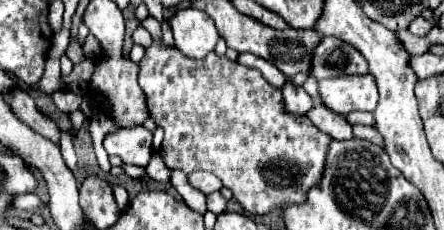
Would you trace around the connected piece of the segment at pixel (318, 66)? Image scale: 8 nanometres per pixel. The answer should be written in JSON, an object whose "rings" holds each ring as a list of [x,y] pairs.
{"rings":[[[321,37],[319,45],[313,51],[309,67],[309,75],[315,79],[355,75],[367,71],[369,67],[363,55],[337,37]]]}

